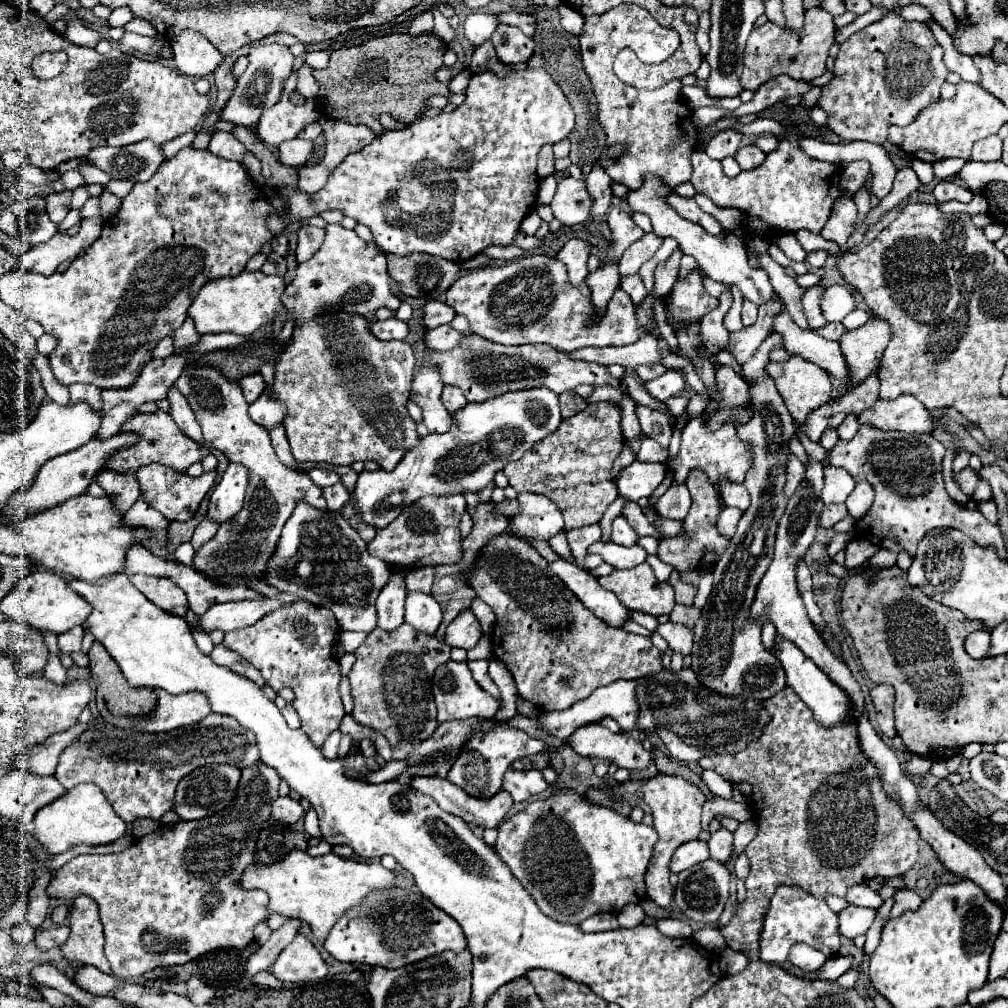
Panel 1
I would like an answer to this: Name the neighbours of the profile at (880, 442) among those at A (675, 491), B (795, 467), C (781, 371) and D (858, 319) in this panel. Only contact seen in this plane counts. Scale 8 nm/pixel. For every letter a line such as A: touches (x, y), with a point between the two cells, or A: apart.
A: apart
B: apart
C: apart
D: apart

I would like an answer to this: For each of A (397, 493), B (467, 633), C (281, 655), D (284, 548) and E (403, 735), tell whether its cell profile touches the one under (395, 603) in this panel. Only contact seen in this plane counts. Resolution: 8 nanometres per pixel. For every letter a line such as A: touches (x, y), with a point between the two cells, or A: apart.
A: apart
B: apart
C: apart
D: touches (377, 597)
E: touches (389, 631)

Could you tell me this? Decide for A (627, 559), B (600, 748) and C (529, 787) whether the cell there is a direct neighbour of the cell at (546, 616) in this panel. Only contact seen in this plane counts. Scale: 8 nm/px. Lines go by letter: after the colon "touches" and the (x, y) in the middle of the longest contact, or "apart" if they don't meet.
A: apart
B: apart
C: apart

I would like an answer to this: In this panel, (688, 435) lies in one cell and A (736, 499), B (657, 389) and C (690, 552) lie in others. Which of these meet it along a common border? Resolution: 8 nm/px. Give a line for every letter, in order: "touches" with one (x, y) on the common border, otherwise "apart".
A: touches (727, 479)
B: apart
C: touches (705, 474)

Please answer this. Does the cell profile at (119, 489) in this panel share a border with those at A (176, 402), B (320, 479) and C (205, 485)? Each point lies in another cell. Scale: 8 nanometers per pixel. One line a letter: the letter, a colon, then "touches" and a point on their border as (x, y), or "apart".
A: apart
B: apart
C: touches (138, 483)

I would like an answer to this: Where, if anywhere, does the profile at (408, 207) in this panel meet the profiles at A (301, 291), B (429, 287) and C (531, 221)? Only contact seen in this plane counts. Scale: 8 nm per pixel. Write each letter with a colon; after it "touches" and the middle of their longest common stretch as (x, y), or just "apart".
A: touches (379, 247)
B: touches (425, 252)
C: touches (524, 218)

